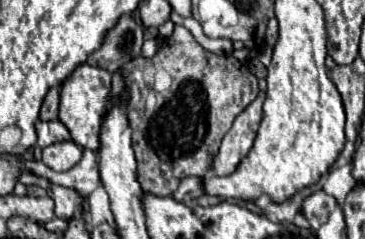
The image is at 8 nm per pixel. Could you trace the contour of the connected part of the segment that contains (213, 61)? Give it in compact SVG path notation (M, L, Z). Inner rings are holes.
M176 25L174 33L160 45L152 59L138 57L122 67L130 93L128 117L138 161L138 181L146 193L170 197L184 177L204 177L210 173L210 161L218 153L222 137L232 127L238 107L244 111L258 95L258 79L241 67L231 55L214 55L202 49L182 25ZM160 69L168 71L172 77L172 97L160 101L158 109L148 115L144 113L146 93L150 91L148 85L154 83L154 75Z

